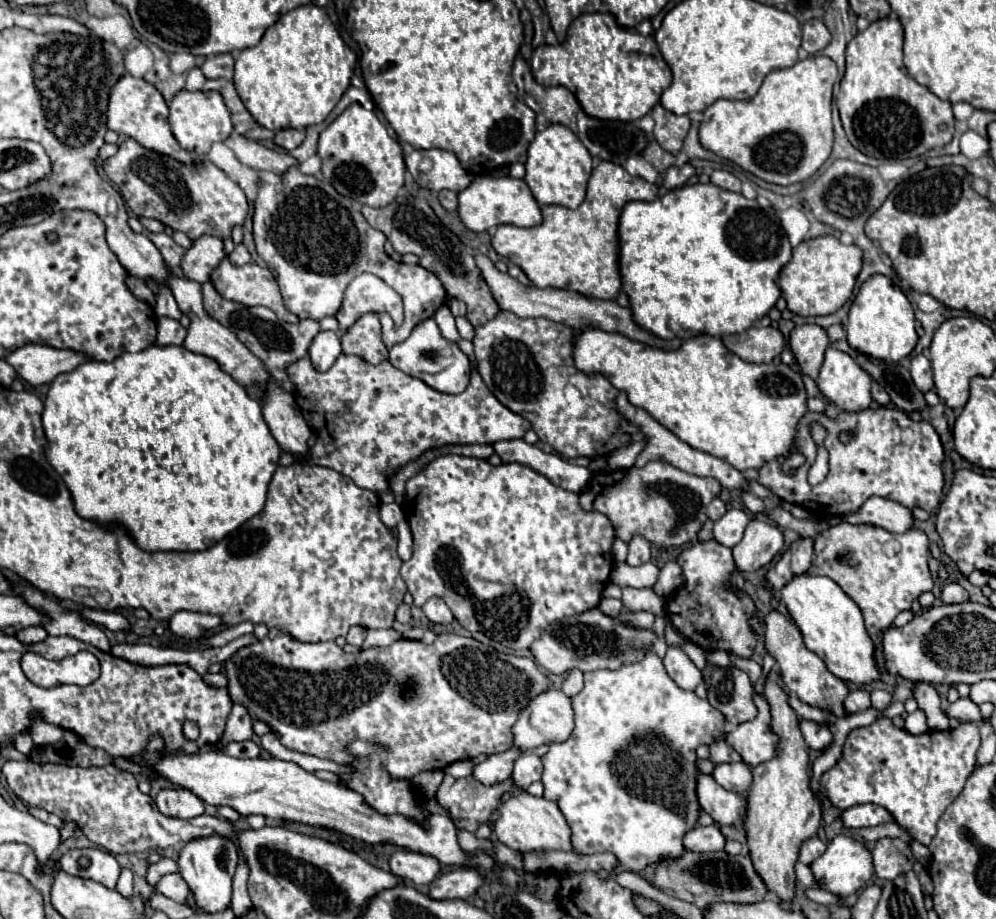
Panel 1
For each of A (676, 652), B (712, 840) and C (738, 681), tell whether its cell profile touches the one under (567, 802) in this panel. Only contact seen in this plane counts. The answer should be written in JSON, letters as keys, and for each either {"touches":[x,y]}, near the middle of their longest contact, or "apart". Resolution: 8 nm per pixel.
{"A":{"touches":[673,679]},"B":{"touches":[684,835]},"C":{"touches":[719,711]}}

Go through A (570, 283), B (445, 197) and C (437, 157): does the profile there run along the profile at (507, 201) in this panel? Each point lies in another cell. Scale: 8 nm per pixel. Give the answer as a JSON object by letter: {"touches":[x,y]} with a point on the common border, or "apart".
{"A":{"touches":[518,225]},"B":{"touches":[457,201]},"C":{"touches":[467,186]}}

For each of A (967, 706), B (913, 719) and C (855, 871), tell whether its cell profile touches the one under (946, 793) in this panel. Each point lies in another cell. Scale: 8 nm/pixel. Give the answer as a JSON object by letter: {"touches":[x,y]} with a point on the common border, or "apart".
{"A":{"touches":[972,722]},"B":{"touches":[914,734]},"C":"apart"}

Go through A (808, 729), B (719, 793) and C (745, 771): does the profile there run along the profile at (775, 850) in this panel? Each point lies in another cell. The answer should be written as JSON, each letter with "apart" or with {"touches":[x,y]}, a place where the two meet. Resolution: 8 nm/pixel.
{"A":{"touches":[802,735]},"B":{"touches":[746,811]},"C":{"touches":[751,782]}}

